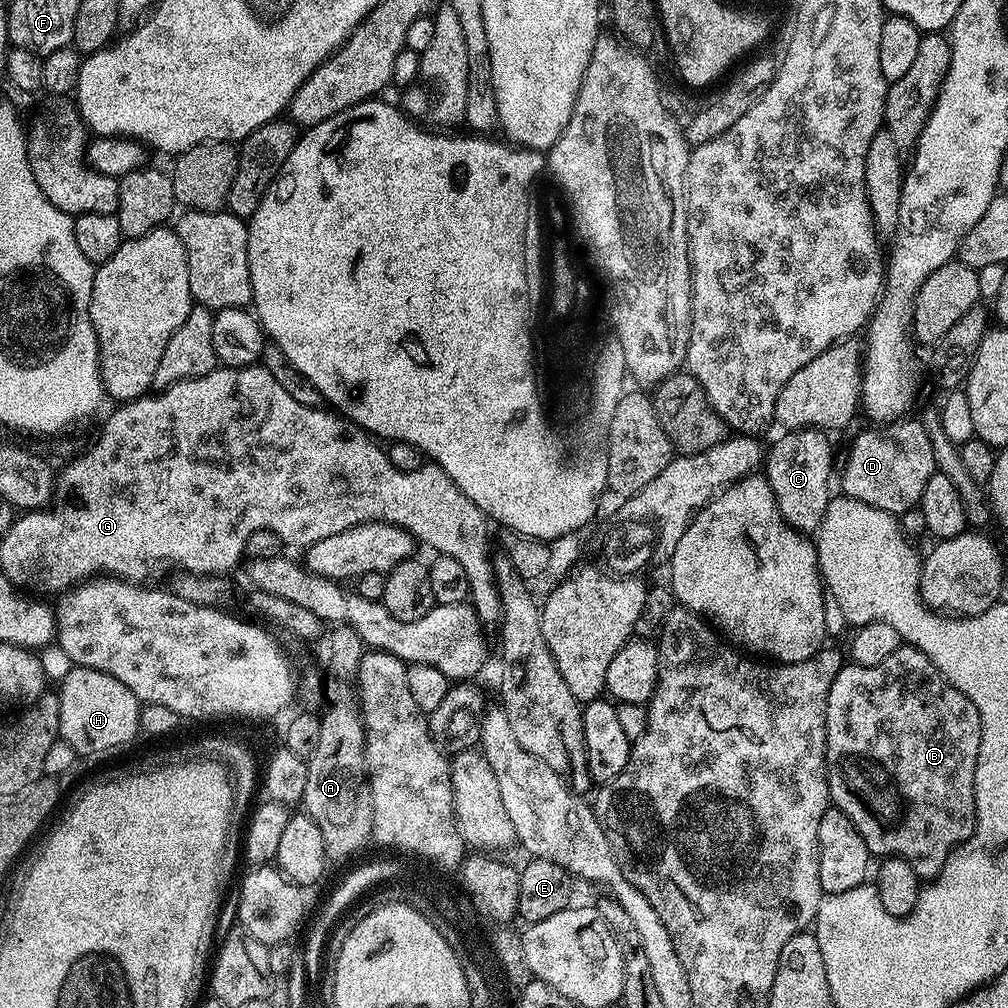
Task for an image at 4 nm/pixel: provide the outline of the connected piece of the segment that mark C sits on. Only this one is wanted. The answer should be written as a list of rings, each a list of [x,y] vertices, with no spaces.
[[[797,428],[783,435],[768,452],[766,479],[784,521],[800,532],[812,534],[819,528],[830,499],[828,479],[832,476],[832,444],[828,441],[829,433],[819,428]]]

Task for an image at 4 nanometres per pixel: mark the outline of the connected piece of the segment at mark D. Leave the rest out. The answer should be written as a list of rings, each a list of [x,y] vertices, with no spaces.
[[[901,418],[857,434],[840,480],[843,495],[893,514],[908,512],[911,508],[913,511],[919,505],[926,482],[937,471],[928,429],[912,419]]]

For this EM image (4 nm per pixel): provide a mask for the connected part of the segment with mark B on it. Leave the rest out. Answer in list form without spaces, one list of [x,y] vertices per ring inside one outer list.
[[[904,642],[890,658],[878,662],[878,666],[862,666],[851,662],[845,663],[838,670],[834,682],[830,686],[828,695],[828,717],[826,718],[826,766],[828,768],[828,795],[831,803],[862,834],[862,842],[866,842],[869,853],[876,858],[900,856],[910,862],[916,875],[921,878],[931,878],[940,872],[944,862],[952,849],[956,848],[976,829],[976,807],[974,806],[974,770],[978,762],[978,746],[982,738],[982,722],[974,702],[962,694],[947,678],[932,665],[932,659],[922,650]]]

